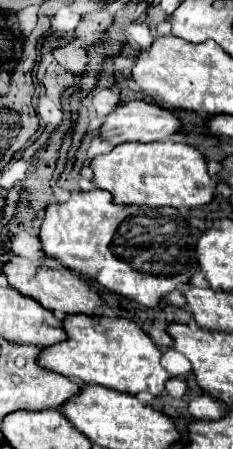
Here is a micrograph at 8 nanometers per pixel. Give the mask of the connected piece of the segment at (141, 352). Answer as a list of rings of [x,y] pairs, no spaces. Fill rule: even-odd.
[[[84,314],[66,316],[64,326],[68,340],[60,346],[50,346],[42,350],[42,366],[66,378],[78,378],[76,382],[82,384],[98,384],[132,396],[136,396],[138,392],[150,392],[152,396],[160,396],[164,392],[164,382],[170,378],[170,374],[160,366],[162,352],[158,350],[158,346],[130,320],[102,318],[102,334],[96,332],[96,322],[96,318]]]

